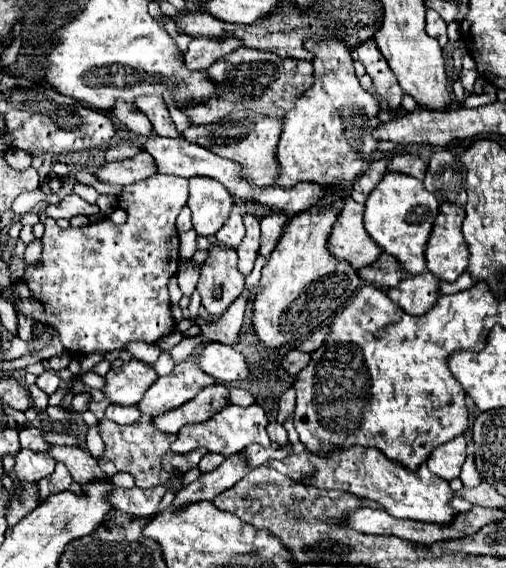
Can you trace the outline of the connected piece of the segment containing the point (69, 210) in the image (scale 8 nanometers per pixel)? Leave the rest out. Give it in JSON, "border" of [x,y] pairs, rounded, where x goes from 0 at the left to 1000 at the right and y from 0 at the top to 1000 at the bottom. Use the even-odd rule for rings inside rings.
{"border":[[[140,342],[130,345],[115,359],[97,361],[91,368],[93,382],[103,382],[109,387],[132,386],[138,387],[140,382],[166,377],[170,380],[180,380],[182,377],[194,377],[198,373],[192,359],[178,359],[166,354],[150,342]]]}

